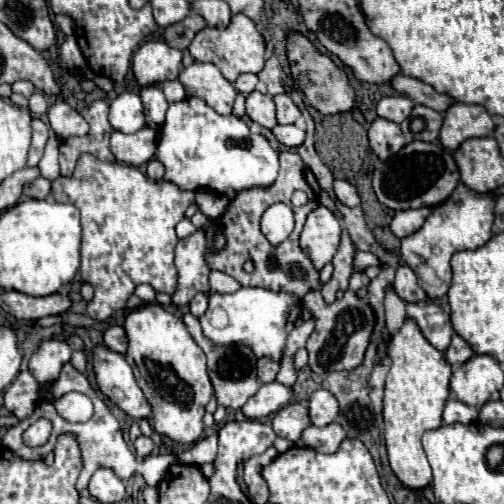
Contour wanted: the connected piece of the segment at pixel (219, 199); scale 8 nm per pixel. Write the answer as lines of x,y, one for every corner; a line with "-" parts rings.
196,191
196,205
208,219
218,219
228,203
230,199
226,195
216,195
214,191

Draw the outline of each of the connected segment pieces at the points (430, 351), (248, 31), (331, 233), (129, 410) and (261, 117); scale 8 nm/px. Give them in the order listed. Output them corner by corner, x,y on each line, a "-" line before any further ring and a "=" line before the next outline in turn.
406,319
400,331
390,337
386,355
392,361
384,385
384,443
390,467
406,487
420,489
432,481
432,469
420,439
424,431
438,429
442,425
442,411
448,399
452,369
444,359
444,353
426,341
420,327
412,319
=
232,15
230,25
224,29
204,27
204,31
198,31
194,35
188,51
196,61
214,63
230,83
234,83
242,73
260,73
264,67
264,37
258,31
256,23
246,15
=
318,205
308,213
304,229
300,233
300,249
312,259
316,271
322,271
338,251
342,237
342,225
338,217
324,205
=
96,347
94,373
100,391
126,415
134,419
146,419
152,415
152,407
140,391
132,367
120,353
114,353
106,347
=
252,91
248,97
246,97
246,115
266,127
266,129
272,129
276,125
276,107
274,107
274,101
270,95
264,95
260,91

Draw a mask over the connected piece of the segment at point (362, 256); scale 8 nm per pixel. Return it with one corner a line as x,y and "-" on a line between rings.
357,251
353,266
356,272
364,273
368,267
378,266
378,259
370,252

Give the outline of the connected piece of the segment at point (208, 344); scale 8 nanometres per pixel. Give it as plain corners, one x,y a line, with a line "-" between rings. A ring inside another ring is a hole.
186,313
182,321
188,327
188,333
196,341
196,345
204,351
204,355
208,359
208,377
212,381
214,397
216,397
218,405
222,405
226,409
240,409
248,401
248,397
252,397
260,387
258,377
256,377
256,361
258,361
256,355
252,353
250,347
244,347
244,345
226,345
226,347
214,345
212,341
208,341
202,335
200,321
192,313

